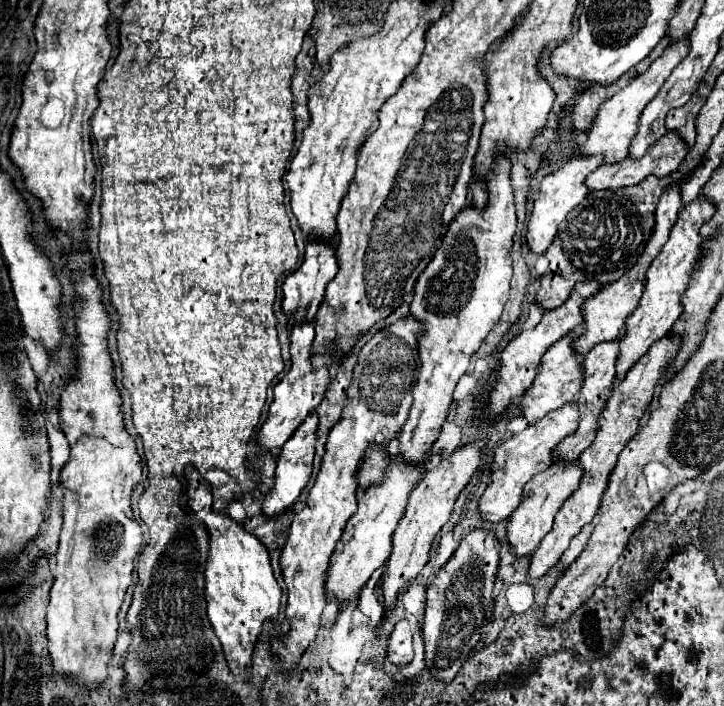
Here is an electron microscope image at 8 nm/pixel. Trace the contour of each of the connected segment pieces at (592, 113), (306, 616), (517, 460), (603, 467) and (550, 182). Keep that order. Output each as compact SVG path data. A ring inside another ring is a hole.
M631 68L629 72L625 72L625 76L621 76L621 80L617 80L617 84L591 84L575 102L573 106L573 128L575 132L583 132L589 130L593 126L593 118L597 116L599 106L609 100L615 92L619 92L621 88L627 86L627 82L637 74L637 68Z
M409 314L373 334L359 352L353 382L347 388L347 404L343 408L341 420L327 436L327 450L315 486L311 488L303 510L295 514L287 544L281 552L281 570L287 586L285 614L289 618L291 630L283 642L273 642L273 654L281 656L281 668L285 670L299 662L303 650L311 640L315 640L319 630L319 618L325 608L325 576L329 560L347 520L357 510L357 464L361 464L365 448L371 448L379 432L387 436L387 442L397 438L409 416L413 402L411 390L413 384L417 384L417 372L421 370L417 352L417 338L421 332L423 324Z
M575 402L565 404L565 408L557 408L557 410L549 412L549 416L541 418L537 424L529 424L523 432L511 436L507 442L497 446L495 456L493 456L491 482L479 500L479 510L485 520L499 522L499 520L511 516L511 512L521 502L523 486L537 472L547 470L553 464L553 448L557 448L557 444L561 440L565 440L565 436L571 436L577 430L577 420L579 420L577 404Z
M673 332L665 334L665 338L657 340L657 344L653 344L653 348L649 348L649 352L645 352L645 356L641 356L641 360L627 372L627 376L613 386L611 398L607 400L607 406L599 420L599 432L593 444L579 456L579 462L585 470L581 486L565 500L563 508L559 510L555 518L551 532L543 538L537 552L533 554L533 560L529 566L531 578L539 578L547 570L551 570L561 558L561 554L567 550L571 538L577 536L581 528L589 524L593 516L597 514L597 508L601 506L601 492L605 492L605 484L609 484L609 472L613 472L613 464L617 464L617 456L621 454L621 448L625 448L625 444L637 434L641 418L649 412L651 402L655 398L655 388L669 368L669 358L675 358L679 348L681 348L681 338Z
M577 154L571 160L567 160L557 172L551 172L541 180L539 198L533 204L533 212L531 212L531 218L529 218L529 224L527 224L527 242L529 242L533 252L543 254L549 248L549 244L553 242L553 236L557 234L557 228L565 220L565 216L591 192L585 184L585 178L595 168L599 168L603 164L603 160L605 160L603 156Z

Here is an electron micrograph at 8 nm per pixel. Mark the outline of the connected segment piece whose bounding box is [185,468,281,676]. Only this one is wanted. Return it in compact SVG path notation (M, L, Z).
M185 468L185 476L189 482L187 486L189 508L197 514L199 520L205 522L211 540L207 570L205 570L207 616L223 646L231 672L249 676L253 666L251 656L259 640L259 634L263 630L263 624L275 622L277 618L281 588L273 578L267 548L243 526L239 526L231 516L211 512L209 484L199 476L195 468Z

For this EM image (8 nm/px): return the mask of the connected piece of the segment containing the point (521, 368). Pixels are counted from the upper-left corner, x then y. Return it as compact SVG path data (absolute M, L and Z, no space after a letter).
M593 280L575 284L571 296L567 298L565 304L561 304L555 310L545 312L545 316L541 318L541 322L533 328L533 330L525 330L519 336L515 336L507 348L501 352L501 362L499 362L499 380L495 384L495 388L491 390L489 396L489 406L485 410L485 418L493 418L497 414L501 414L523 390L529 388L529 384L533 382L533 376L537 376L537 364L541 364L541 356L547 352L547 348L557 342L561 336L565 336L567 332L579 328L583 324L583 316L581 316L581 304L589 298L595 296L599 290L603 288L603 284L597 284Z

